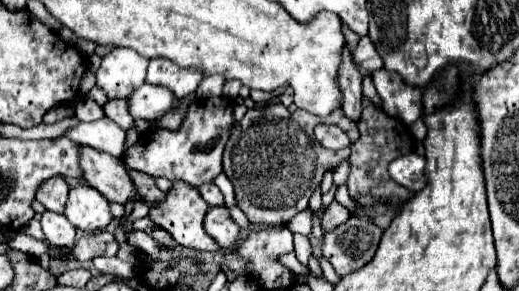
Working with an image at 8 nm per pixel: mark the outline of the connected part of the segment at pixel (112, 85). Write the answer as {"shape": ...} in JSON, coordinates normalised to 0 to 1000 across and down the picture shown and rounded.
{"shape":[[[220,165],[185,241],[185,296],[204,316],[208,344],[243,337],[258,296],[277,289],[281,227],[285,199],[274,199],[262,172]]]}

